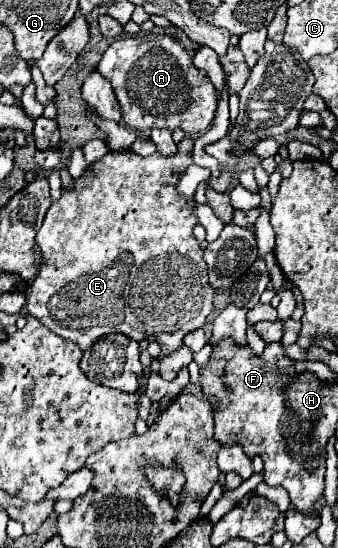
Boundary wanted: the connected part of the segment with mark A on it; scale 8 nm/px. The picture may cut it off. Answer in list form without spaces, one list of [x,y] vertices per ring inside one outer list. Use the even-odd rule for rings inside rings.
[[[137,34],[115,40],[101,56],[97,72],[111,80],[113,92],[121,104],[123,122],[135,132],[147,134],[153,128],[183,130],[201,134],[211,126],[217,110],[217,90],[209,76],[193,66],[185,44],[173,36]]]

